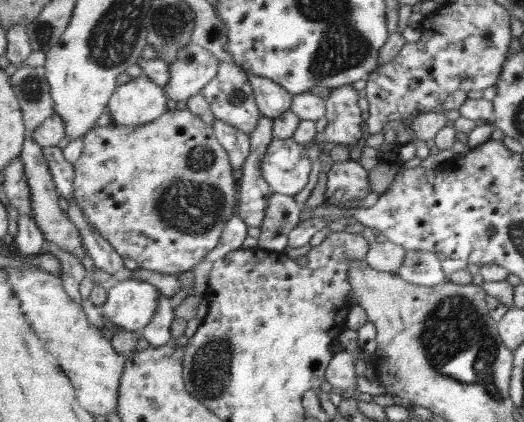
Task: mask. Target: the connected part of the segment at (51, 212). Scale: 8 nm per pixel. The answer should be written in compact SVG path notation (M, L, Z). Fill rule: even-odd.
M28 135L24 139L19 157L23 160L28 186L30 186L30 191L32 191L32 209L35 213L35 223L40 231L44 233L45 242L52 241L58 244L60 248L72 252L81 261L87 253L84 246L82 246L80 232L78 232L78 228L72 224L59 206L59 195L52 178L52 173L50 173L44 153L42 153L42 147L34 141L34 137Z

